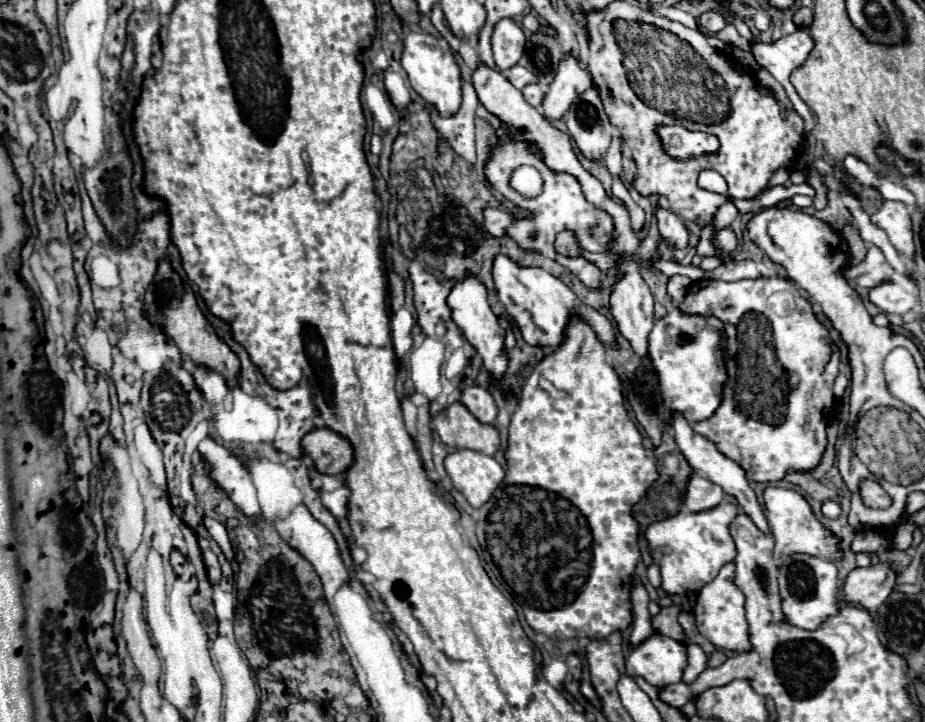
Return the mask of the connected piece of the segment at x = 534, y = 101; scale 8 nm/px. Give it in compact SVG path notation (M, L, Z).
M528 84L522 88L522 96L526 98L528 104L532 104L534 108L540 108L542 104L542 96L544 96L544 88L538 84Z

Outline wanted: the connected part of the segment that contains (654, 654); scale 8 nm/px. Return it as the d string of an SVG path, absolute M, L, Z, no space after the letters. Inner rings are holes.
M654 632L640 646L634 647L626 659L626 671L642 676L648 684L668 686L682 680L682 672L688 666L684 644Z

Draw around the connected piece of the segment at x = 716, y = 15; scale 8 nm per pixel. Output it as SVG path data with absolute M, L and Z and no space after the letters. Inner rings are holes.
M710 10L710 12L704 12L700 16L700 26L706 28L708 32L720 32L726 26L726 18L724 18L722 12Z

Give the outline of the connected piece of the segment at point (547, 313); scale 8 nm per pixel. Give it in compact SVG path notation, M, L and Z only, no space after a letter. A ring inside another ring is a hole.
M496 254L494 266L492 266L492 278L494 278L498 302L504 306L504 314L508 316L510 324L522 332L522 338L528 344L552 346L552 348L560 344L560 340L564 338L564 324L568 322L570 314L578 314L580 318L588 320L604 344L616 344L610 320L598 314L596 310L582 306L578 298L570 292L570 288L566 288L556 276L546 272L544 268L520 266L510 256Z

